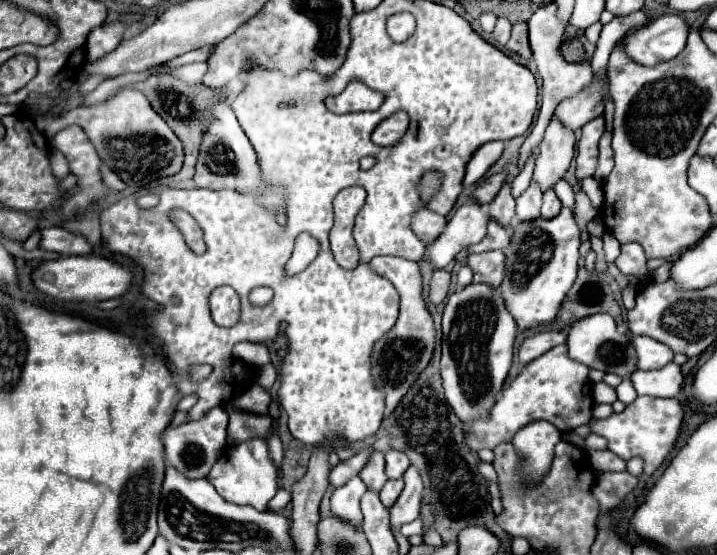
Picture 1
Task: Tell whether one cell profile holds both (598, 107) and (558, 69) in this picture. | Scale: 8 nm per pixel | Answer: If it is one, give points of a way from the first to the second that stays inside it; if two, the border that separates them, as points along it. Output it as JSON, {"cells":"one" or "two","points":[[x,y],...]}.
{"cells":"two","points":[[553,117],[556,108],[565,99],[576,97],[582,90],[585,90],[585,87],[590,86],[590,84],[593,81]]}

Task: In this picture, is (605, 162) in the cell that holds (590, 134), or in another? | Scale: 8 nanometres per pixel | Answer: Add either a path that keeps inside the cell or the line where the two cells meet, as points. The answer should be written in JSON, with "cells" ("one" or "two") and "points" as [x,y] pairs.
{"cells":"two","points":[[594,177],[597,168],[597,159],[599,156],[599,141],[602,137],[602,134],[604,134],[605,130]]}

